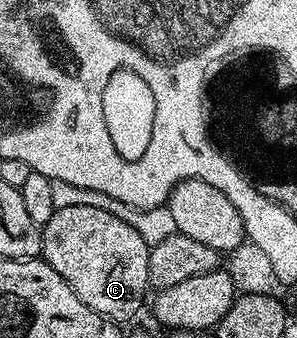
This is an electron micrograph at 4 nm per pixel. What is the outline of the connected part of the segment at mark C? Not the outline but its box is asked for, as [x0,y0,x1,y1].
[41,206,149,322]

